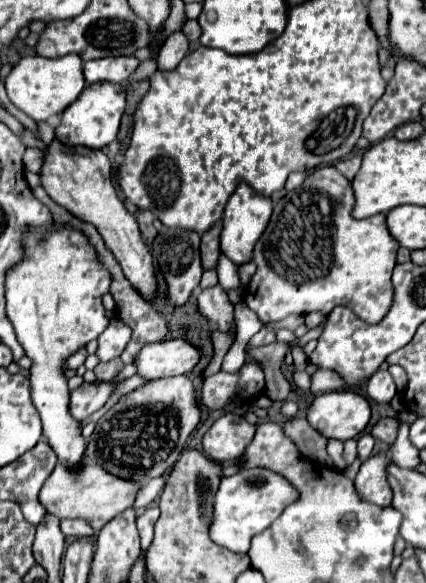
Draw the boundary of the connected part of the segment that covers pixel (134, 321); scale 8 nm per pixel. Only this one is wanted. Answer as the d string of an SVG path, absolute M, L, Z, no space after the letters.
M37 186L35 190L33 190L33 194L35 194L35 198L37 200L41 200L51 212L53 212L53 220L57 222L57 224L65 224L65 222L69 222L69 224L73 224L75 228L81 228L87 236L89 236L89 240L95 244L95 248L97 248L97 252L99 252L99 256L101 256L101 260L103 260L103 264L107 266L107 270L111 272L111 276L113 276L113 284L111 284L111 294L113 294L113 298L115 298L115 302L117 302L117 312L115 314L119 314L119 318L127 324L127 326L131 326L131 330L133 330L133 336L131 336L131 340L129 340L129 344L127 344L125 350L121 354L120 358L122 359L124 364L131 364L134 362L136 355L139 350L145 346L145 344L161 341L167 336L167 324L165 324L165 318L155 310L155 306L151 306L151 302L149 300L145 300L129 282L127 282L127 278L125 278L125 274L123 274L123 270L121 270L121 266L119 266L119 262L115 260L115 256L111 254L111 250L105 246L105 242L103 242L103 238L101 238L101 234L93 228L93 224L87 224L87 222L81 222L81 220L77 220L71 212L67 212L65 208L61 208L59 204L55 204L49 196L47 196L47 192L41 188L41 186Z

